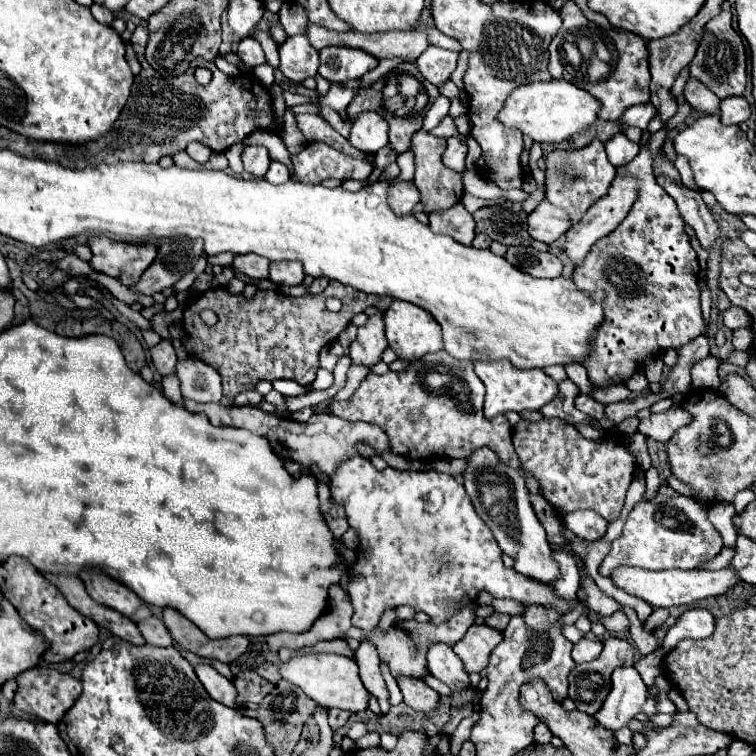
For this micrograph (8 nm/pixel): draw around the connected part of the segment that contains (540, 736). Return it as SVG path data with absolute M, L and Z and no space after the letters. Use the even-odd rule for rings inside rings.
M540 722L534 728L534 739L537 744L547 744L550 743L553 735L549 728L542 722Z

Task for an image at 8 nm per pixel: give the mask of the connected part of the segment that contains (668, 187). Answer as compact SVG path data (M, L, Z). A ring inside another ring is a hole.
M661 178L659 184L675 200L683 220L695 230L697 240L701 242L701 246L705 250L709 250L711 244L715 244L715 240L719 238L719 224L715 222L713 214L707 210L701 194L695 192L695 190L685 188L685 186L669 184L669 182L665 182L665 178Z

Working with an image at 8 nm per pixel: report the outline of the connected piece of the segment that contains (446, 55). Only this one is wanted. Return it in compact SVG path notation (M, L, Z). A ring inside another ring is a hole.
M431 46L415 60L415 64L419 64L419 72L427 82L441 86L449 80L457 66L457 52Z

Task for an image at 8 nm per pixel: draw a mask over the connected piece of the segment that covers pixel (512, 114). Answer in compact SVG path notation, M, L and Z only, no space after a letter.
M549 80L549 82L531 82L515 88L505 100L503 110L499 112L499 122L509 128L521 130L525 136L531 136L535 142L563 142L583 130L587 130L599 112L599 102L585 90L573 86L567 80Z

